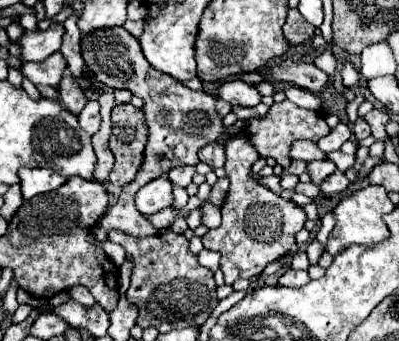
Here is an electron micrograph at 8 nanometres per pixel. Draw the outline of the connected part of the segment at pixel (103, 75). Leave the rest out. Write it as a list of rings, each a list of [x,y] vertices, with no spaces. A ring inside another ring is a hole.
[[[106,27],[90,31],[82,35],[80,47],[86,67],[96,75],[102,85],[112,89],[128,89],[132,95],[138,95],[144,101],[142,111],[148,125],[148,141],[144,147],[144,161],[140,165],[140,171],[134,181],[122,189],[116,205],[110,207],[108,213],[96,223],[94,239],[108,241],[108,233],[114,229],[132,237],[156,235],[158,229],[134,207],[134,195],[140,187],[168,173],[174,167],[196,165],[198,151],[204,145],[222,141],[226,137],[226,127],[216,111],[216,97],[204,91],[192,91],[174,77],[158,73],[146,61],[146,57],[142,57],[142,49],[138,49],[138,39],[132,37],[124,27]]]

